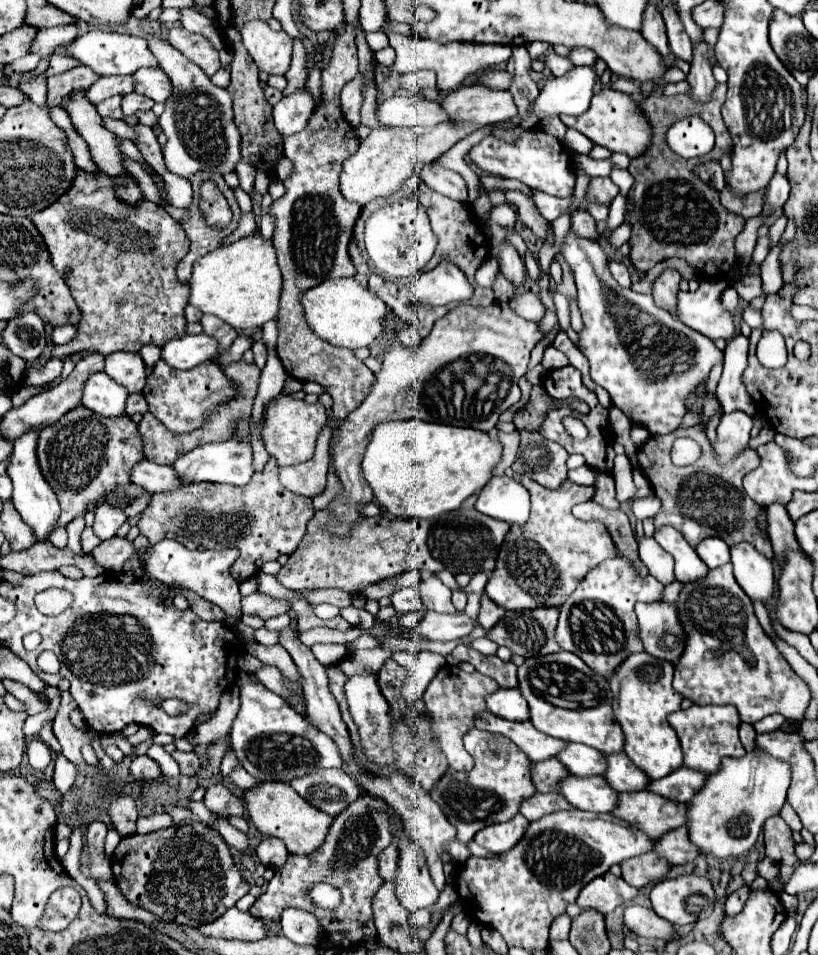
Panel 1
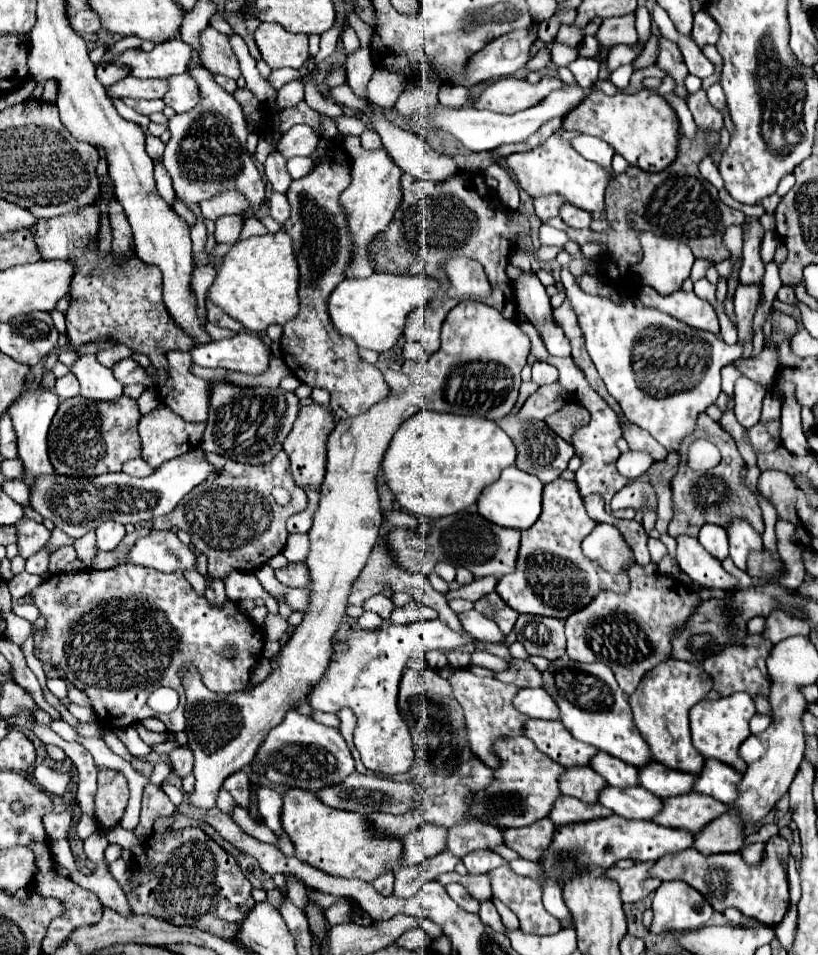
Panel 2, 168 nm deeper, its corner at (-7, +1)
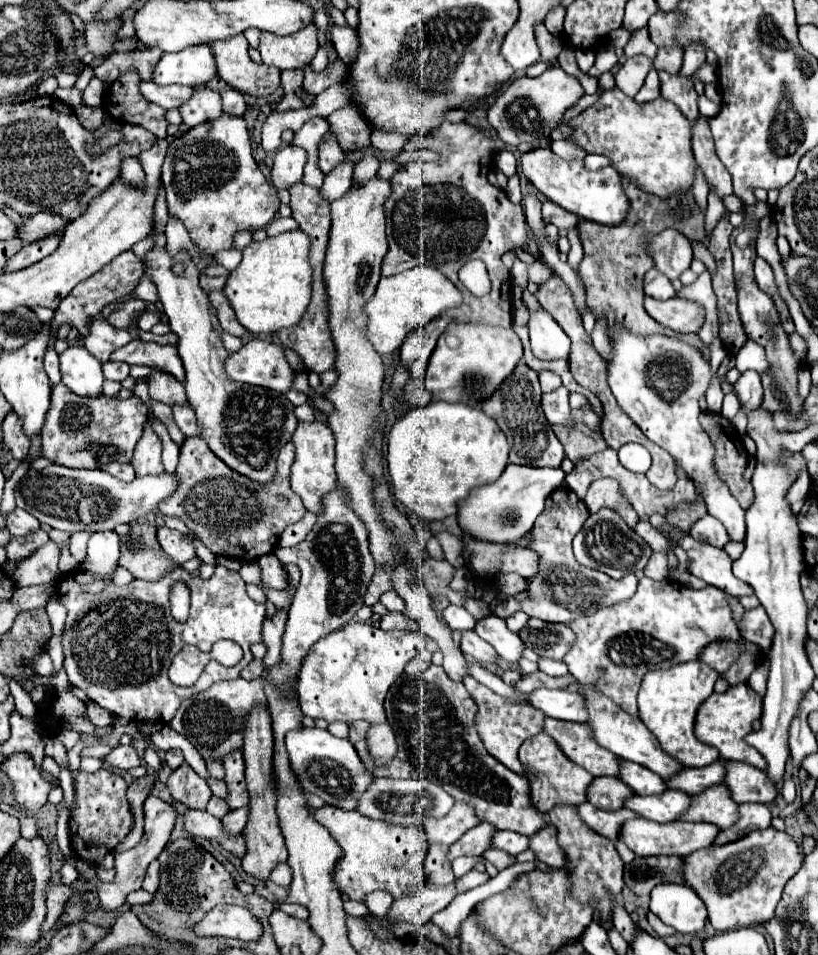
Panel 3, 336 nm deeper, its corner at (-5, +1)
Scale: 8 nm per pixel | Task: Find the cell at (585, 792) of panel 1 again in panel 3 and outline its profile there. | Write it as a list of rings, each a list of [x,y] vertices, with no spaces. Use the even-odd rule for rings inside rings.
[[[665,791],[661,795],[633,795],[623,801],[623,807],[631,809],[639,817],[657,821],[657,823],[669,823],[675,821],[677,815],[681,815],[689,807],[689,795],[677,793],[677,791]]]

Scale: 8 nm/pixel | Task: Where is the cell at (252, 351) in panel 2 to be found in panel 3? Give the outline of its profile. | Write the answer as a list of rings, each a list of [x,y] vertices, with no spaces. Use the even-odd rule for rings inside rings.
[[[253,337],[239,351],[225,359],[225,371],[233,381],[267,387],[287,393],[293,383],[293,371],[283,349],[273,341]]]

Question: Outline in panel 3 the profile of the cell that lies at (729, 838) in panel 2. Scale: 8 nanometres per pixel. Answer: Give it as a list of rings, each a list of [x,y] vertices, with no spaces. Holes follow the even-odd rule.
[[[743,803],[743,805],[739,805],[739,819],[729,829],[723,829],[715,837],[713,843],[715,845],[733,843],[733,841],[745,837],[747,833],[751,833],[755,829],[765,829],[769,825],[771,825],[771,811],[767,809],[767,805]]]

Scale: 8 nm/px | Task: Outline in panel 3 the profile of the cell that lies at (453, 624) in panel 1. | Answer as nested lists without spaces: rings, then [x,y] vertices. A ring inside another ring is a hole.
[[[351,621],[313,645],[297,679],[299,705],[305,715],[329,721],[369,721],[369,755],[377,767],[397,757],[395,733],[387,721],[383,703],[389,687],[401,677],[403,667],[427,645],[419,631],[383,631],[371,623]]]

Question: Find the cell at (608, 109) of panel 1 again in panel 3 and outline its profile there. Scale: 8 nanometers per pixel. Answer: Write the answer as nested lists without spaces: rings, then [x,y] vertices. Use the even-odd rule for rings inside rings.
[[[617,87],[603,91],[601,97],[567,121],[569,141],[583,147],[587,153],[607,155],[611,165],[621,173],[637,181],[647,193],[669,197],[681,189],[693,185],[693,151],[691,151],[691,125],[687,117],[663,97],[647,103],[637,103]]]

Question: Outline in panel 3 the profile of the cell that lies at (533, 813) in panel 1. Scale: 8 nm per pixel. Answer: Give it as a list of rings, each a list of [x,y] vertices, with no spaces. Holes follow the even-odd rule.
[[[591,803],[577,805],[577,815],[589,829],[593,829],[595,833],[599,833],[611,841],[617,839],[617,829],[621,829],[621,821],[625,821],[629,817],[637,817],[635,813],[629,813],[629,809],[603,811]]]

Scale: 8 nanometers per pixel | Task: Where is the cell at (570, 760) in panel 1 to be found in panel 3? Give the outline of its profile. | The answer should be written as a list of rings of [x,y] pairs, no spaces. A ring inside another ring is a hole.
[[[621,761],[617,777],[625,781],[625,785],[629,785],[637,795],[659,795],[665,791],[665,783],[659,775],[633,761]]]

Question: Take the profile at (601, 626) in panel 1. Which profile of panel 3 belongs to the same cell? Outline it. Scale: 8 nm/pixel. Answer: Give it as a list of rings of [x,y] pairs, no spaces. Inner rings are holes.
[[[643,577],[639,581],[637,593],[629,601],[621,601],[611,607],[601,607],[593,615],[583,615],[569,625],[575,633],[575,643],[565,655],[565,663],[569,673],[585,685],[597,685],[607,697],[611,697],[621,709],[637,715],[637,691],[645,673],[655,669],[669,669],[677,663],[697,659],[697,653],[713,641],[739,641],[739,629],[731,617],[731,609],[727,605],[727,593],[717,587],[705,587],[701,591],[689,589],[673,579],[653,581]]]

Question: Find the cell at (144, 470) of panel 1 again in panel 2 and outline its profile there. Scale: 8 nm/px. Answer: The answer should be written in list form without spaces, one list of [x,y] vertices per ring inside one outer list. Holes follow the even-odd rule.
[[[131,459],[123,465],[123,473],[131,475],[131,477],[147,477],[153,469],[143,461],[143,459]]]

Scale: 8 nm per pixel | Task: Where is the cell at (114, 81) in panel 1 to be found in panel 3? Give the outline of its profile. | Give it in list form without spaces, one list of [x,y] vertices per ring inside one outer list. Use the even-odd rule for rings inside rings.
[[[141,81],[139,91],[149,103],[161,105],[163,109],[173,109],[173,107],[187,101],[187,97],[193,93],[193,87],[185,87],[185,85],[161,87],[161,85],[155,85],[153,81]]]

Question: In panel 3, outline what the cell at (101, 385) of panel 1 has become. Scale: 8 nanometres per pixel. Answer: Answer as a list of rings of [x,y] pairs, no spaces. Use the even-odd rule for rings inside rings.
[[[83,345],[69,347],[59,355],[63,383],[79,397],[99,397],[103,393],[103,371],[97,361]]]

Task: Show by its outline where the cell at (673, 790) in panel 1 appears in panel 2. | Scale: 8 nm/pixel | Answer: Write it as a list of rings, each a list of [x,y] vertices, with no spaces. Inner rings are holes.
[[[707,759],[699,779],[695,781],[693,791],[711,795],[731,805],[731,801],[735,801],[735,785],[739,785],[741,775],[743,773],[739,773],[737,769],[731,769],[731,765],[723,765],[721,761]]]

